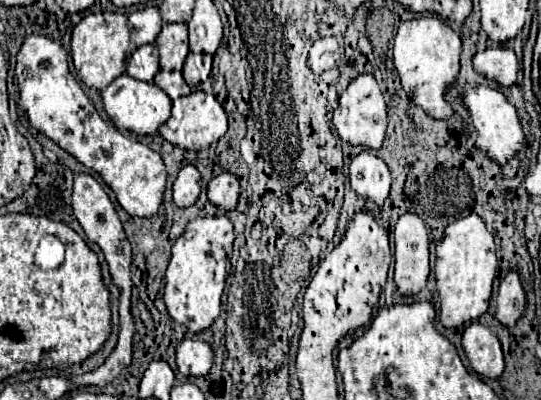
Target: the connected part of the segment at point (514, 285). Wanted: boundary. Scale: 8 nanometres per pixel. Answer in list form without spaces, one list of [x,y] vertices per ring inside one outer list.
[[[509,272],[497,294],[497,320],[501,326],[513,328],[525,310],[525,292],[517,272]]]

